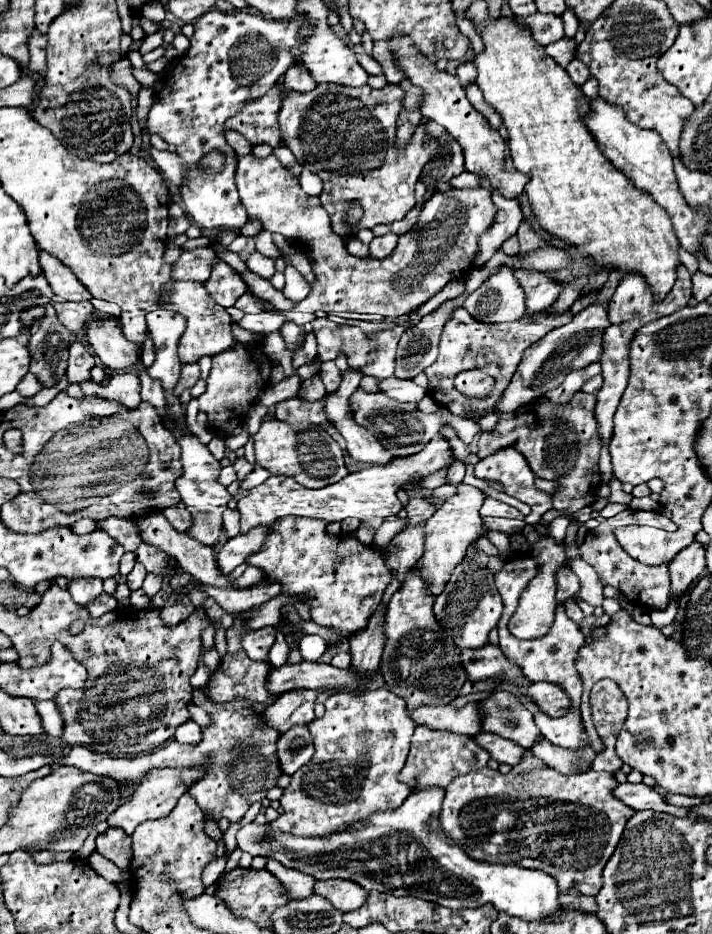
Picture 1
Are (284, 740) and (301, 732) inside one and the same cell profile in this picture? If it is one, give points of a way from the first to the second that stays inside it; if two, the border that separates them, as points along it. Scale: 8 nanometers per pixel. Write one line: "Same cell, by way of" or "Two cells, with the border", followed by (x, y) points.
Same cell, by way of (293, 733)

